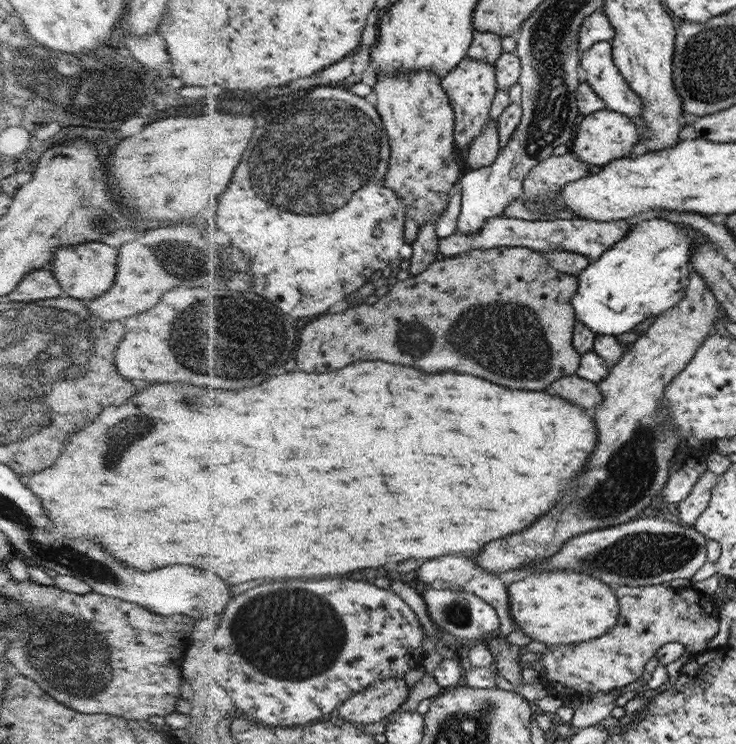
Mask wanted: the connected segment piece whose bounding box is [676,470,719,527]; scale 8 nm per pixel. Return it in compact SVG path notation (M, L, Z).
M706 470L700 475L698 482L692 487L688 496L678 503L678 518L683 524L694 526L696 519L708 506L711 499L712 489L718 482L719 476Z

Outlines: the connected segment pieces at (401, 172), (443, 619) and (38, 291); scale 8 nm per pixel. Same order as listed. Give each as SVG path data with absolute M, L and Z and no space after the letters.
M418 70L402 76L382 74L377 78L374 90L377 108L392 142L392 160L386 186L400 194L408 208L408 216L421 227L428 222L439 221L446 214L446 208L450 208L454 186L460 183L465 169L456 153L456 115L443 77L432 70Z
M428 587L424 599L430 610L432 620L440 626L446 625L447 631L464 640L487 640L488 634L500 628L500 620L494 607L482 600L478 595L466 591L451 591L450 594L442 589L436 590Z
M34 270L24 275L24 279L8 295L9 301L36 301L56 298L62 294L59 282L48 270Z

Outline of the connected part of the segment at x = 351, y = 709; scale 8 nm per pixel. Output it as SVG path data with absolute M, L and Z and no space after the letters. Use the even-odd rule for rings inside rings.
M404 677L378 681L348 699L337 715L348 722L370 724L390 717L410 698L410 684Z

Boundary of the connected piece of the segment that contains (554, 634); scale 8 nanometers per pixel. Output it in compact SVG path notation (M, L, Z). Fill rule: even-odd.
M552 569L536 571L508 588L510 615L530 641L546 645L592 641L609 632L621 616L618 596L610 585L580 571Z

